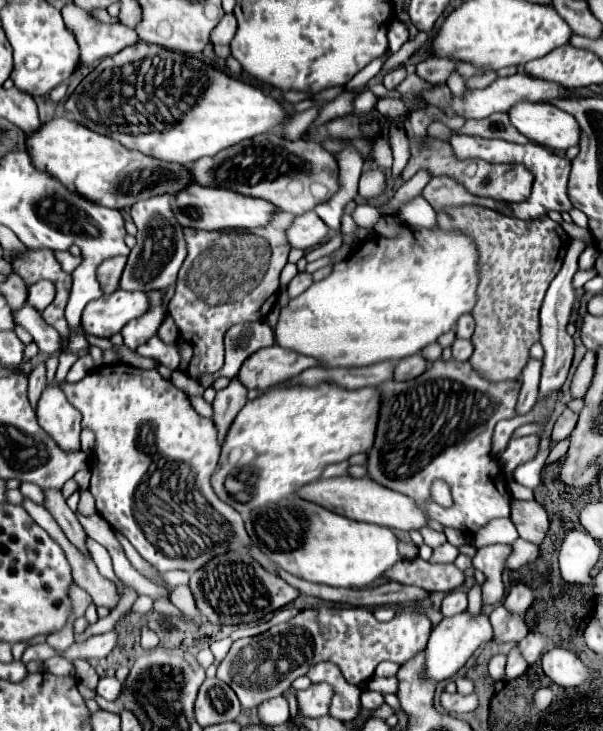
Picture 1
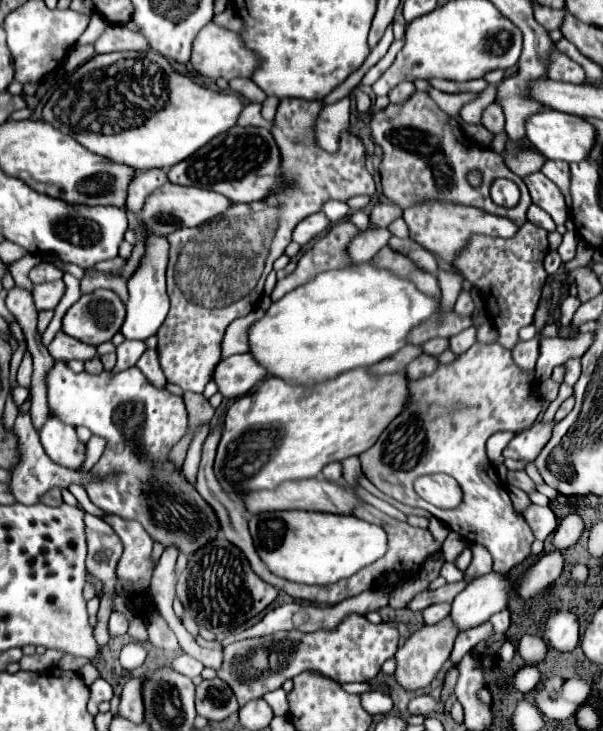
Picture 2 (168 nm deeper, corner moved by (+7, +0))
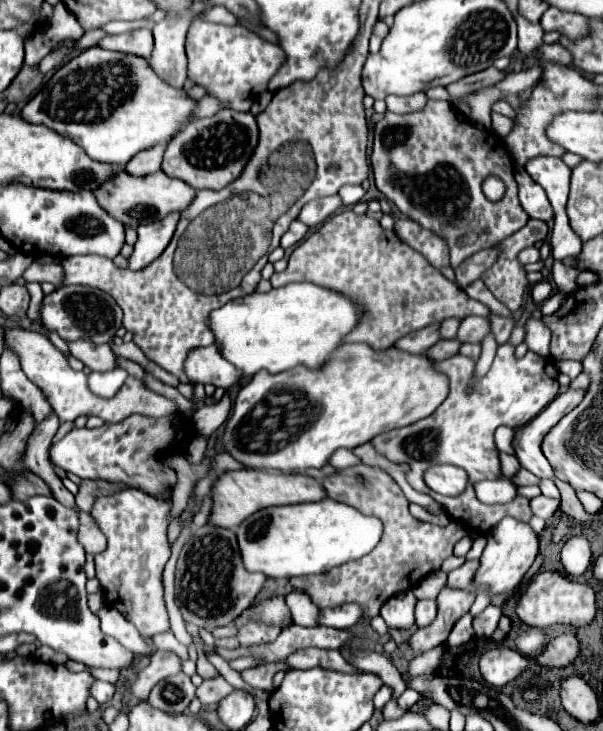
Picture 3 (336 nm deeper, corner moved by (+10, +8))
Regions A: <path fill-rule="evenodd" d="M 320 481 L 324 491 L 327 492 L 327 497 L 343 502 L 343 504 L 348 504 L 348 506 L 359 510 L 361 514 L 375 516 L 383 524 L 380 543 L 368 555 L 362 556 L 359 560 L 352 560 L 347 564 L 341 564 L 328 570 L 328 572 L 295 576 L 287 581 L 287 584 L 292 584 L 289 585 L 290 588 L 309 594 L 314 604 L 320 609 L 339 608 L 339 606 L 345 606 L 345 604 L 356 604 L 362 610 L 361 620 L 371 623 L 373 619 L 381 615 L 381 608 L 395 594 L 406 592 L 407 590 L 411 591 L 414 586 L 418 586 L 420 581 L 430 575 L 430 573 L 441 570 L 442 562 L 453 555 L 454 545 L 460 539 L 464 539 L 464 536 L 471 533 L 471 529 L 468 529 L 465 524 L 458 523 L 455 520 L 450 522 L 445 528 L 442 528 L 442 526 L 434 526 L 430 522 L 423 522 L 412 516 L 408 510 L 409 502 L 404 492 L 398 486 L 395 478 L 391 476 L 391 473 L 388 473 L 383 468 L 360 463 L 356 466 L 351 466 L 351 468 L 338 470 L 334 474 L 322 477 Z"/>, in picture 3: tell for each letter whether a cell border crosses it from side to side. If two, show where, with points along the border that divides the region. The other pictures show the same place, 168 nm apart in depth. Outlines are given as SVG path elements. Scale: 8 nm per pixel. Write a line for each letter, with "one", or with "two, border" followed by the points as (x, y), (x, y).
A: one

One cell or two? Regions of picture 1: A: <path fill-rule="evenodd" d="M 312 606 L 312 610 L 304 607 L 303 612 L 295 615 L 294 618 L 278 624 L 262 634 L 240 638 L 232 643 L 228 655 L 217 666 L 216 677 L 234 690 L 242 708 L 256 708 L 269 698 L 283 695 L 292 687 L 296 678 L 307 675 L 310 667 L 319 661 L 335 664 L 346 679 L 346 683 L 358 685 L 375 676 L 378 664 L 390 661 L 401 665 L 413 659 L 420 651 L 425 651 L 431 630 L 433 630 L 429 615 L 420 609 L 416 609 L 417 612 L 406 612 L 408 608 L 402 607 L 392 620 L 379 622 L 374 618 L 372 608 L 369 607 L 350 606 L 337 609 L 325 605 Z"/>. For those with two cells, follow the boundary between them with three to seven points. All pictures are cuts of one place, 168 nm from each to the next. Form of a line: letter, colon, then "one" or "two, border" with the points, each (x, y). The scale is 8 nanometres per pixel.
A: one

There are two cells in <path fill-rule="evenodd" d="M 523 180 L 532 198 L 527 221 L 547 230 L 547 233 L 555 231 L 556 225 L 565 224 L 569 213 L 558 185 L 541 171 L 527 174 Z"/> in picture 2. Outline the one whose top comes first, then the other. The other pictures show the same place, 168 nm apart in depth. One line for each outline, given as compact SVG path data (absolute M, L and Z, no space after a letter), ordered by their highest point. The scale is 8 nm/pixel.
M541 171L532 172L523 177L532 198L532 205L542 208L555 225L565 224L568 217L568 208L560 188Z
M531 205L528 209L526 218L528 222L547 230L547 233L551 233L556 229L555 222L553 222L551 216L549 216L549 214L547 214L547 212L545 212L542 208L537 206Z

